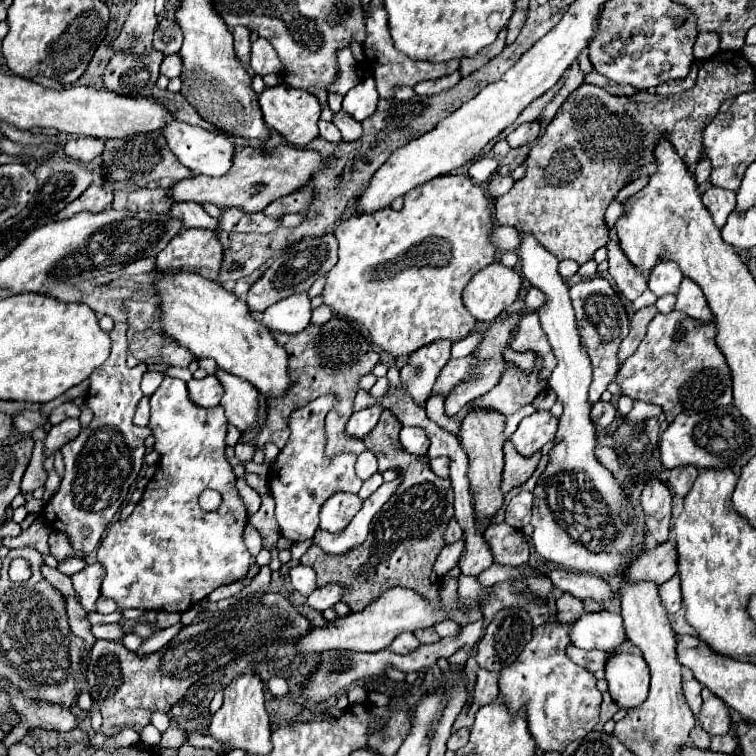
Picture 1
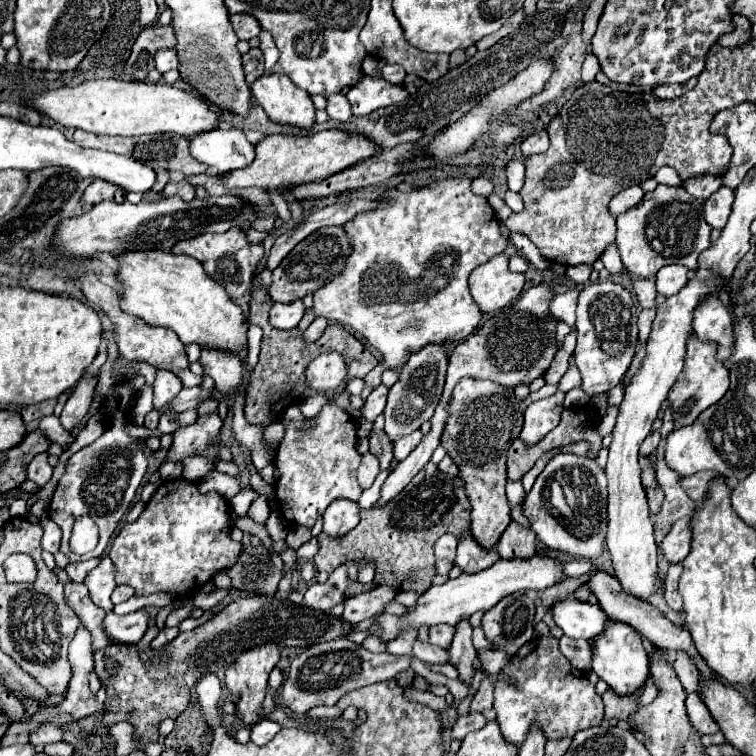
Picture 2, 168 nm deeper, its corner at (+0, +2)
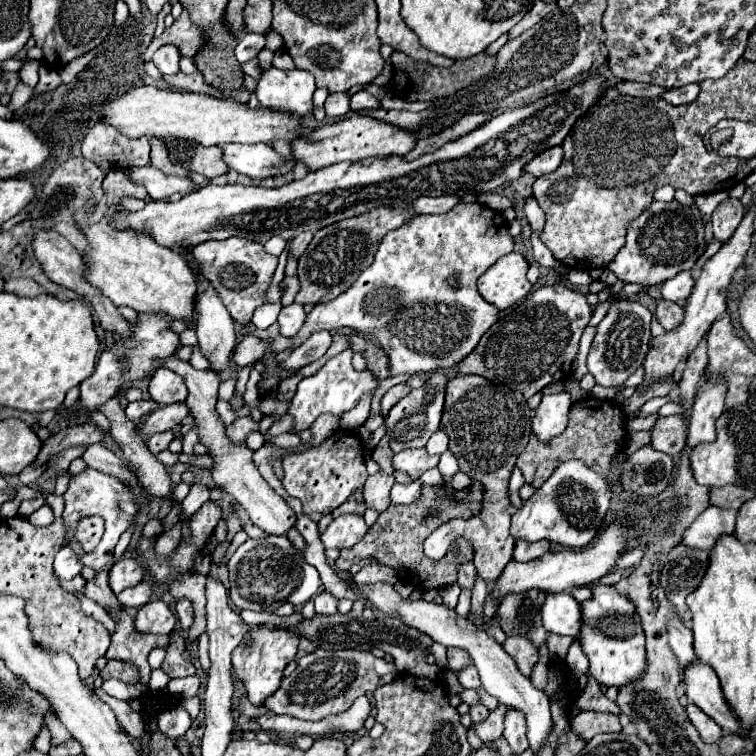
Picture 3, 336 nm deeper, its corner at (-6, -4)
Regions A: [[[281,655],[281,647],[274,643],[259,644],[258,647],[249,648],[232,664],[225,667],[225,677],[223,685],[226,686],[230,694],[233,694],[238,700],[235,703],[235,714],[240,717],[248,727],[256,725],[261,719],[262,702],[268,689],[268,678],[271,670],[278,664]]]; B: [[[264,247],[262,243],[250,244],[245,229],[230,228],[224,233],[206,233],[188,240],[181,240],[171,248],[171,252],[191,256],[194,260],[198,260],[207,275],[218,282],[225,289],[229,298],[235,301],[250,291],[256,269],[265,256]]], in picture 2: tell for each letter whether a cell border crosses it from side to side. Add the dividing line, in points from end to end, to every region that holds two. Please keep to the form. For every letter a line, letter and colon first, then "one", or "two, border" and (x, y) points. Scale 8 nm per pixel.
A: one
B: one

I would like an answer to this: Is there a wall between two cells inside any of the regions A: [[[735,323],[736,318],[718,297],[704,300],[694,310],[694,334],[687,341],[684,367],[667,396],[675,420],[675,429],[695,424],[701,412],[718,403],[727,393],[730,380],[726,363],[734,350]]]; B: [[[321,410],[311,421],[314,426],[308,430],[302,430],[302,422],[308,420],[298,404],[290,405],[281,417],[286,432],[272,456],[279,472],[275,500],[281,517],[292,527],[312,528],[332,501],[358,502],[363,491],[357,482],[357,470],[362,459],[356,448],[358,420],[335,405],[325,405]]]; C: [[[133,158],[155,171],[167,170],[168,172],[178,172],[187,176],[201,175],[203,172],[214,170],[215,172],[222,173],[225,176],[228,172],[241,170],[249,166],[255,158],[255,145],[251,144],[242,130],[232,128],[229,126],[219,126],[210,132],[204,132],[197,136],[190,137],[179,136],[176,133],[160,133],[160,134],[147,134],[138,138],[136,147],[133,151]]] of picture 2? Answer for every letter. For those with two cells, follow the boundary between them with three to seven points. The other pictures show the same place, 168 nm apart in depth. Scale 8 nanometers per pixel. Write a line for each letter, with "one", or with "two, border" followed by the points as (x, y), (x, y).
A: two, border (694, 333), (703, 341), (712, 341), (716, 345), (716, 357), (725, 364)
B: one
C: two, border (189, 139), (189, 153), (194, 158), (202, 161), (210, 169)

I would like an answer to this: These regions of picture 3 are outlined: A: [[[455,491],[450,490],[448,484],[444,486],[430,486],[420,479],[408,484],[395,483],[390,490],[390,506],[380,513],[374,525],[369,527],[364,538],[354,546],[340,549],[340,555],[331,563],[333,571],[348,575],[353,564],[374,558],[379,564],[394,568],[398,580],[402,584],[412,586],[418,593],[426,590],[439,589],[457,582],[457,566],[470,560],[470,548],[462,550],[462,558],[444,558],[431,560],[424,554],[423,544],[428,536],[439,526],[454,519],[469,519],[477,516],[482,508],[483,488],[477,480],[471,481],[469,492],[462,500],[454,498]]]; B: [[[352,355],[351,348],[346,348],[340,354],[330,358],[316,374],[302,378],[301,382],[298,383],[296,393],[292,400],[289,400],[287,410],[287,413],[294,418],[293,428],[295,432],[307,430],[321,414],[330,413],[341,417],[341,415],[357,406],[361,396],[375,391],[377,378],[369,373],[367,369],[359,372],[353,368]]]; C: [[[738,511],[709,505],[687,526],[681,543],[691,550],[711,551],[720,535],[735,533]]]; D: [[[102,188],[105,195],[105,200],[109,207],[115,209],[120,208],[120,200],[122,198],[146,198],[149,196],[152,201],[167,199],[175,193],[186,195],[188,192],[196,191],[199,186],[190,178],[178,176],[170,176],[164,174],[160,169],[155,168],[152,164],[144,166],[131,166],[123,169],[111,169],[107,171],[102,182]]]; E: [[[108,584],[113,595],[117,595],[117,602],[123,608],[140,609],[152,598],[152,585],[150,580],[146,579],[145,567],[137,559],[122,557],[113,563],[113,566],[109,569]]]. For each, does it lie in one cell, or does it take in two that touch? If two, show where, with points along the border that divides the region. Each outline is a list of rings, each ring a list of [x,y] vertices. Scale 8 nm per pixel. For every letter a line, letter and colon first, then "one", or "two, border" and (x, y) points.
A: two, border (423, 483), (420, 487), (419, 495), (409, 503), (391, 504)
B: one
C: one
D: two, border (124, 170), (126, 175), (137, 184), (140, 184), (148, 195)
E: two, border (146, 579), (131, 585), (116, 594)

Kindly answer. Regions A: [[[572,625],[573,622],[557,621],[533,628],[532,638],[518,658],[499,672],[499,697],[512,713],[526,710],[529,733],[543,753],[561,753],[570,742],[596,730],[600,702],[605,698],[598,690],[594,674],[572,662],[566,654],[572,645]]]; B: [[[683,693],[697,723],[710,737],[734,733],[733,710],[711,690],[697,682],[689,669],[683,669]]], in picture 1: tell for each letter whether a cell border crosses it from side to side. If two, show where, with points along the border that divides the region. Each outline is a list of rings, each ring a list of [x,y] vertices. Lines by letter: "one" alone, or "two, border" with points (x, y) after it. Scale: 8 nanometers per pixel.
A: one
B: two, border (703, 688), (700, 691), (702, 703), (698, 711), (698, 719)

